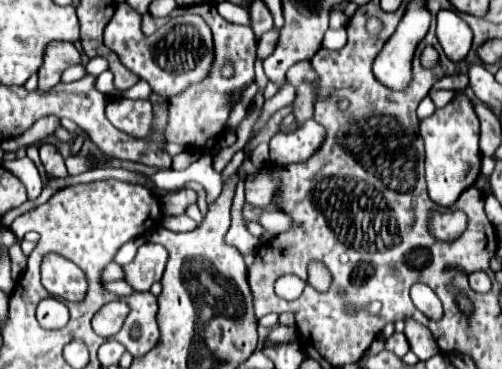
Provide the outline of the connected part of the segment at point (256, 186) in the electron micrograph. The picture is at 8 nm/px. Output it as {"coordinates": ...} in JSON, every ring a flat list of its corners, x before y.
{"coordinates":[[260,170,258,176,246,178,246,202,250,202,256,208,266,208,274,200,274,192,278,188,278,182,272,180,268,170]]}

